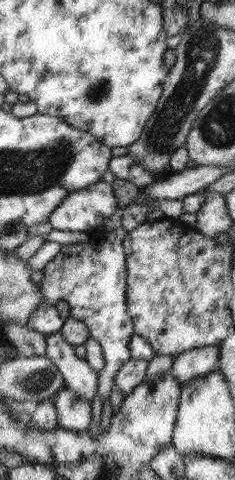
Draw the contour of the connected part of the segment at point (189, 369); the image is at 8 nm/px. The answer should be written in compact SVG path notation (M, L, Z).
M208 346L175 356L170 372L178 382L186 384L195 377L206 376L219 369L219 346Z

